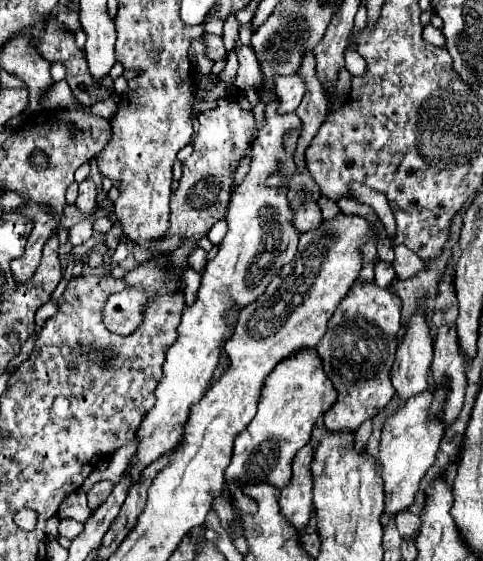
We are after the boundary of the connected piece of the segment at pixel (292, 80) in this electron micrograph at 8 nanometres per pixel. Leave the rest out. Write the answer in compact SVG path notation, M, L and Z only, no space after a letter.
M297 75L277 77L277 95L281 97L281 111L295 111L305 95L305 81Z

